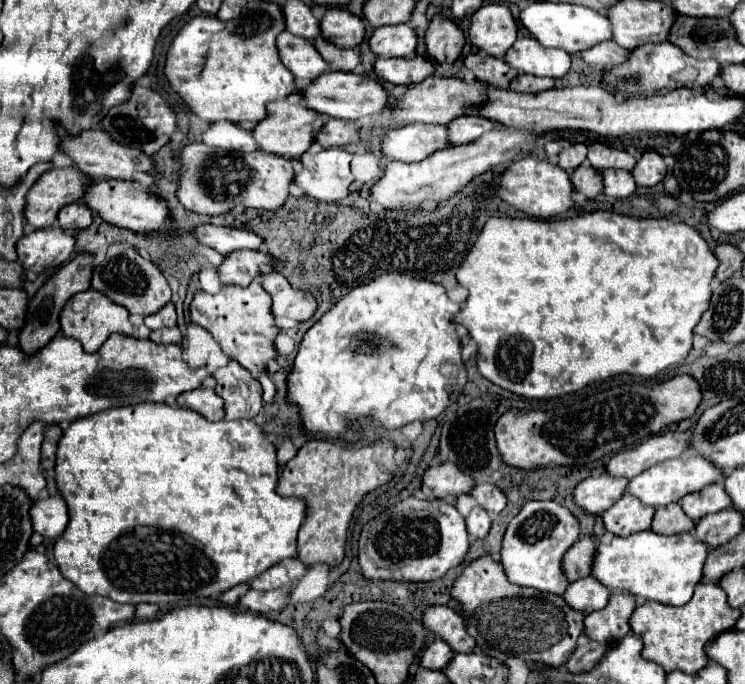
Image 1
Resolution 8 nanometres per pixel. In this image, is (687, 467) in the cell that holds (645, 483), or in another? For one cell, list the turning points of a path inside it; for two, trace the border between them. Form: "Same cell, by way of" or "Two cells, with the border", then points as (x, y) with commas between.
Same cell, by way of (666, 477)

